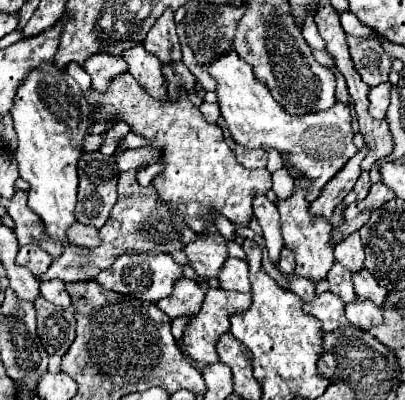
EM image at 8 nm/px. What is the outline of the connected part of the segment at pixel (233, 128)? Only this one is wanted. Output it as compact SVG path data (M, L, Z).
M235 52L217 58L213 64L209 64L207 70L217 80L219 106L231 138L249 150L275 148L279 154L285 154L285 168L289 170L291 178L303 176L311 182L307 190L309 204L321 196L323 186L347 164L351 156L355 156L357 148L353 144L351 114L347 104L335 102L327 110L301 116L289 114L271 96L269 88L255 78L253 68L239 60Z

